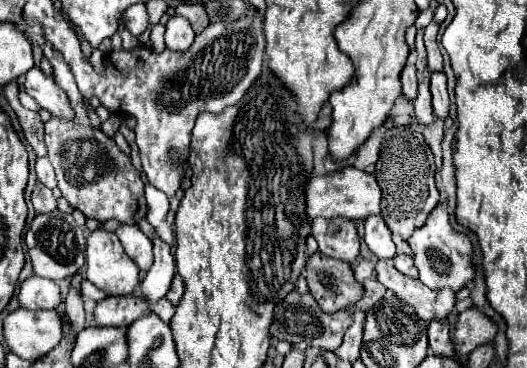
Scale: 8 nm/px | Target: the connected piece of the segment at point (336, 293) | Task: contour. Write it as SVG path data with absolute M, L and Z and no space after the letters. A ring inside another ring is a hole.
M321 252L307 260L305 278L313 298L325 312L349 308L363 296L363 286L355 280L351 266Z

